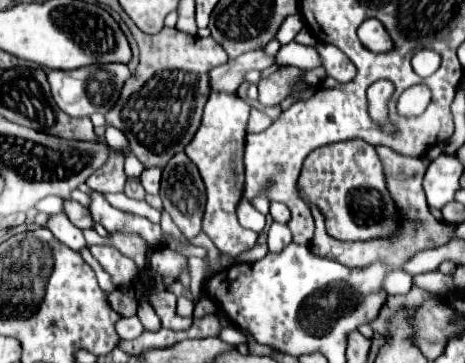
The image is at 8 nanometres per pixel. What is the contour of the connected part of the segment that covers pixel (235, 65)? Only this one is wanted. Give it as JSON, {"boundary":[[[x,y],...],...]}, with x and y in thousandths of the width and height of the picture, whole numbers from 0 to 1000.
{"boundary":[[[535,140],[523,146],[510,163],[488,168],[484,179],[471,179],[467,190],[458,190],[449,201],[454,212],[454,245],[458,251],[488,251],[488,256],[505,256],[510,240],[518,234],[518,223],[527,218],[527,207],[544,190],[566,196],[574,185],[583,185],[591,174],[587,152],[574,152],[566,140]]]}

